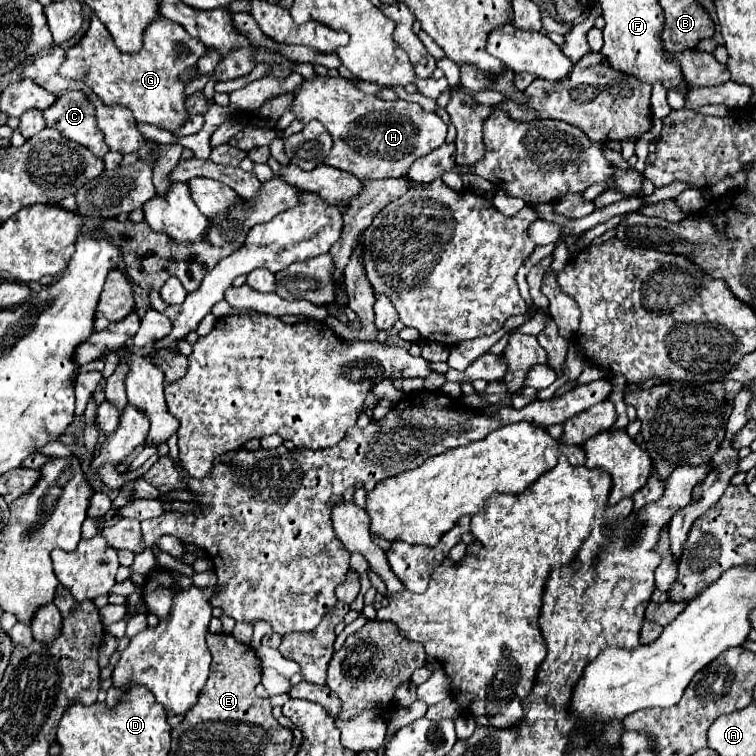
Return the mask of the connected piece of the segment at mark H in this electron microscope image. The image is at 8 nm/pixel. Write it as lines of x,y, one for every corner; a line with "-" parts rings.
315,77
313,81
303,81
295,91
291,109
297,119
317,119
331,133
333,149
325,165
349,171
365,181
405,175
419,157
441,147
447,135
447,125
437,113
429,113
421,105
403,99
381,101
375,95
359,91
343,77

